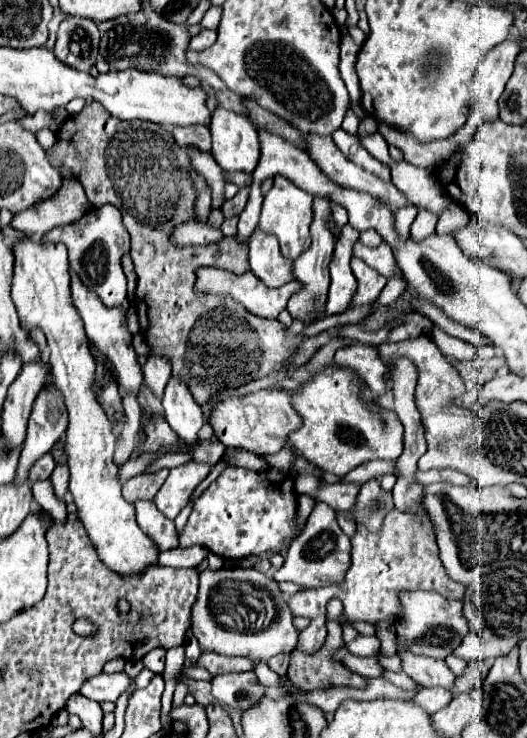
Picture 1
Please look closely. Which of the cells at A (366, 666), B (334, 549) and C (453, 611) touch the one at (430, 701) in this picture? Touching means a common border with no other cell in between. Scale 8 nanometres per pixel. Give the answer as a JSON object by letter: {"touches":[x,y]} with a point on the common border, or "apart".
{"A":"apart","B":"apart","C":"apart"}

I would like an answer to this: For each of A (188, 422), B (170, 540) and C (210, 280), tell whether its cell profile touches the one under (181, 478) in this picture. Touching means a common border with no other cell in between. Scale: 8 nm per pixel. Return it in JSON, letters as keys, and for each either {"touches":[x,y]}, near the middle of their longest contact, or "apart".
{"A":"apart","B":{"touches":[164,514]},"C":"apart"}

